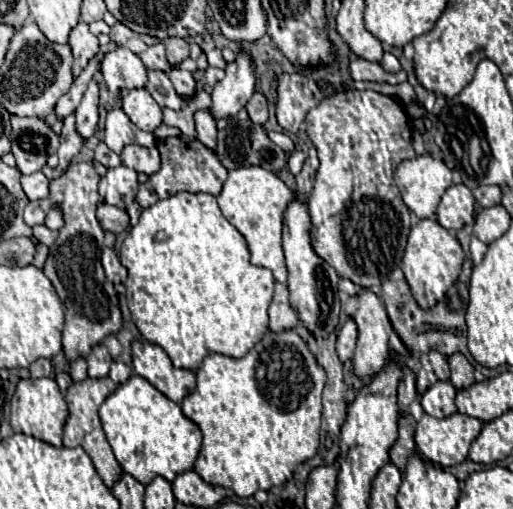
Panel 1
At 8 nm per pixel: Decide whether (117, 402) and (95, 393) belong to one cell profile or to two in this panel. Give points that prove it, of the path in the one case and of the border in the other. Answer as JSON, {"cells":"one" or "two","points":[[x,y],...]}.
{"cells":"two","points":[[117,384],[116,390],[108,395],[108,398],[102,403],[99,410],[99,418],[102,422],[106,439],[116,457]]}

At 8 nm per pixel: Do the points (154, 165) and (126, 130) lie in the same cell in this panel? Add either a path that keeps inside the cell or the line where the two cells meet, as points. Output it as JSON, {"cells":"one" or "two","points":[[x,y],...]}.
{"cells":"two","points":[[119,154],[124,150],[124,147],[126,147],[126,145],[136,144],[147,148],[154,148],[155,146],[157,146]]}

